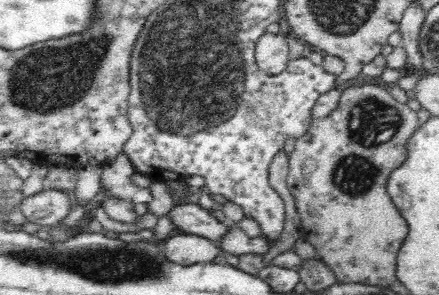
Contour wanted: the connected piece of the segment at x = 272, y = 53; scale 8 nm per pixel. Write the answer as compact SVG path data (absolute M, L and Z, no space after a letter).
M266 32L258 36L254 58L258 68L271 76L278 75L292 65L289 61L288 43L282 34Z

